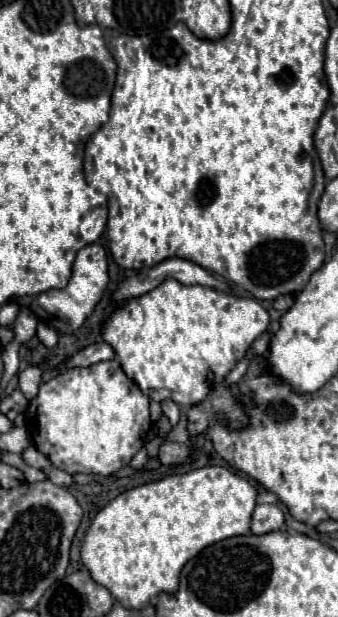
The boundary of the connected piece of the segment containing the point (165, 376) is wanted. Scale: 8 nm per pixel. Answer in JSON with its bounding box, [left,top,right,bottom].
[103,278,269,408]

